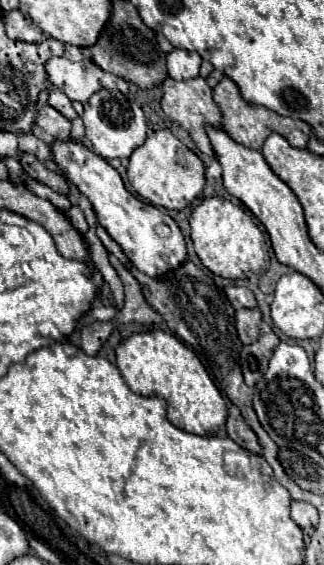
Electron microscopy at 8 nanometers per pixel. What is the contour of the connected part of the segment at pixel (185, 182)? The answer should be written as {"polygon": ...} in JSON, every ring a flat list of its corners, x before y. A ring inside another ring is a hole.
{"polygon":[[161,129,151,133,147,141,133,151,127,167,127,179,131,187,155,207,181,211,203,193,205,167,203,161,179,139,175,139,169,129]]}

